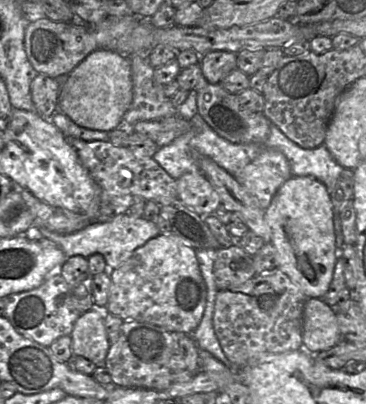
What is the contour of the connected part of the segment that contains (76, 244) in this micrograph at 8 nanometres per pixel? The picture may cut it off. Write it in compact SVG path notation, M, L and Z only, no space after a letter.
M126 214L116 215L107 222L92 222L84 229L71 234L60 234L44 228L33 228L33 226L29 229L29 233L58 244L67 258L75 255L89 258L95 253L100 253L109 270L119 267L137 248L161 234L155 223L146 220L143 216L132 217Z

